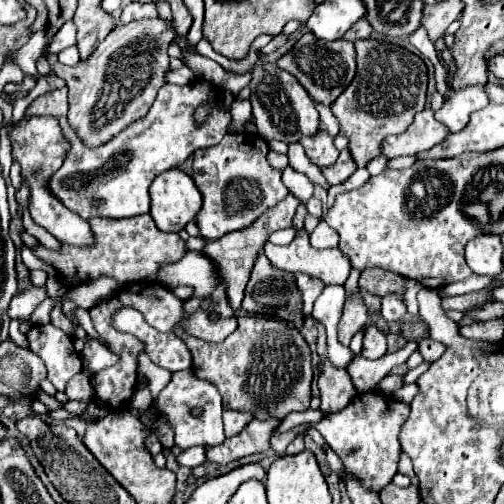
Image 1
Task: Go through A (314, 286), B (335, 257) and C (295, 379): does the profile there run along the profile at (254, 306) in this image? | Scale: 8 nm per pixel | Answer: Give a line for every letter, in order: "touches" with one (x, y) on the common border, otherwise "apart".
A: touches (301, 296)
B: touches (274, 265)
C: touches (266, 316)

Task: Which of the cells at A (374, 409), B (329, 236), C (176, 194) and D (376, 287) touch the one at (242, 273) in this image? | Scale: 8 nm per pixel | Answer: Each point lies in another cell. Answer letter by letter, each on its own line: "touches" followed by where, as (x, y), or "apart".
A: apart
B: apart
C: apart
D: apart

